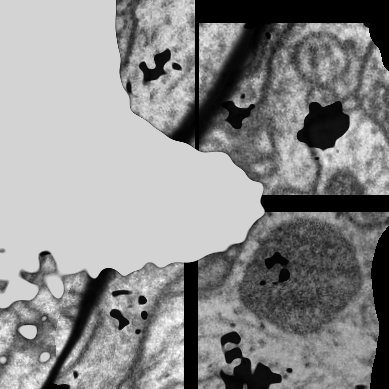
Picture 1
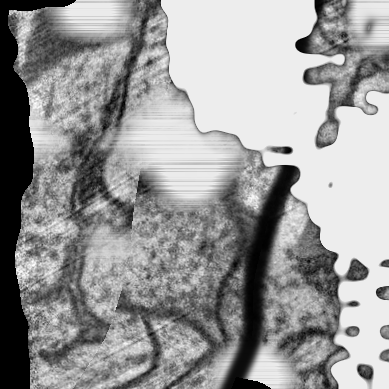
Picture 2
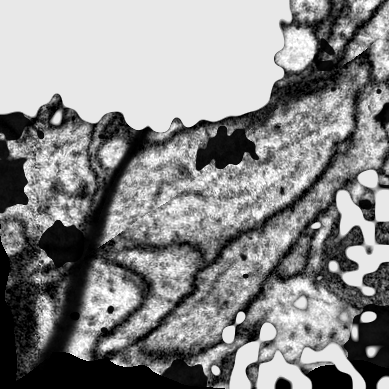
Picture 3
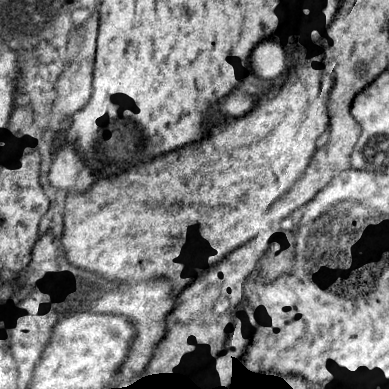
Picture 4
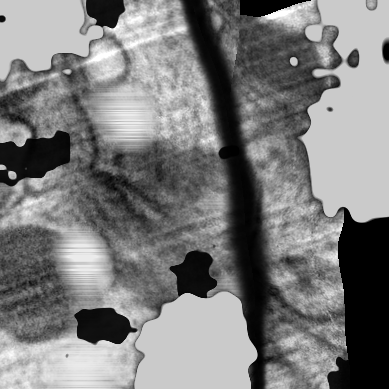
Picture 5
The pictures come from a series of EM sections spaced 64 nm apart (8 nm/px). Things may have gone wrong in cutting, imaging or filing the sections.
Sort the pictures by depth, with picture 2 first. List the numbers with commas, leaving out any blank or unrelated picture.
2, 5, 1, 3, 4

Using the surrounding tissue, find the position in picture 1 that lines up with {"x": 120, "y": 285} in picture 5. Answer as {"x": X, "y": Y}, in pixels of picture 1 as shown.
{"x": 221, "y": 272}

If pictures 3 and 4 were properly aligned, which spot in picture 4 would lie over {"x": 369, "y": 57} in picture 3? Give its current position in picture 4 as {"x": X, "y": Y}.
{"x": 316, "y": 78}

